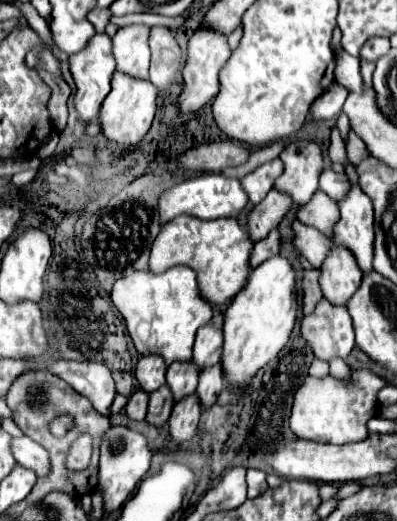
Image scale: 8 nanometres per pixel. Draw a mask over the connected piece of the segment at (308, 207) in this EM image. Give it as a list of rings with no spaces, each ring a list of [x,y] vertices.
[[[316,191],[316,195],[298,209],[298,219],[304,225],[312,225],[318,231],[322,231],[324,235],[328,235],[332,233],[334,223],[340,219],[340,213],[338,213],[336,201],[328,199],[324,191]]]

